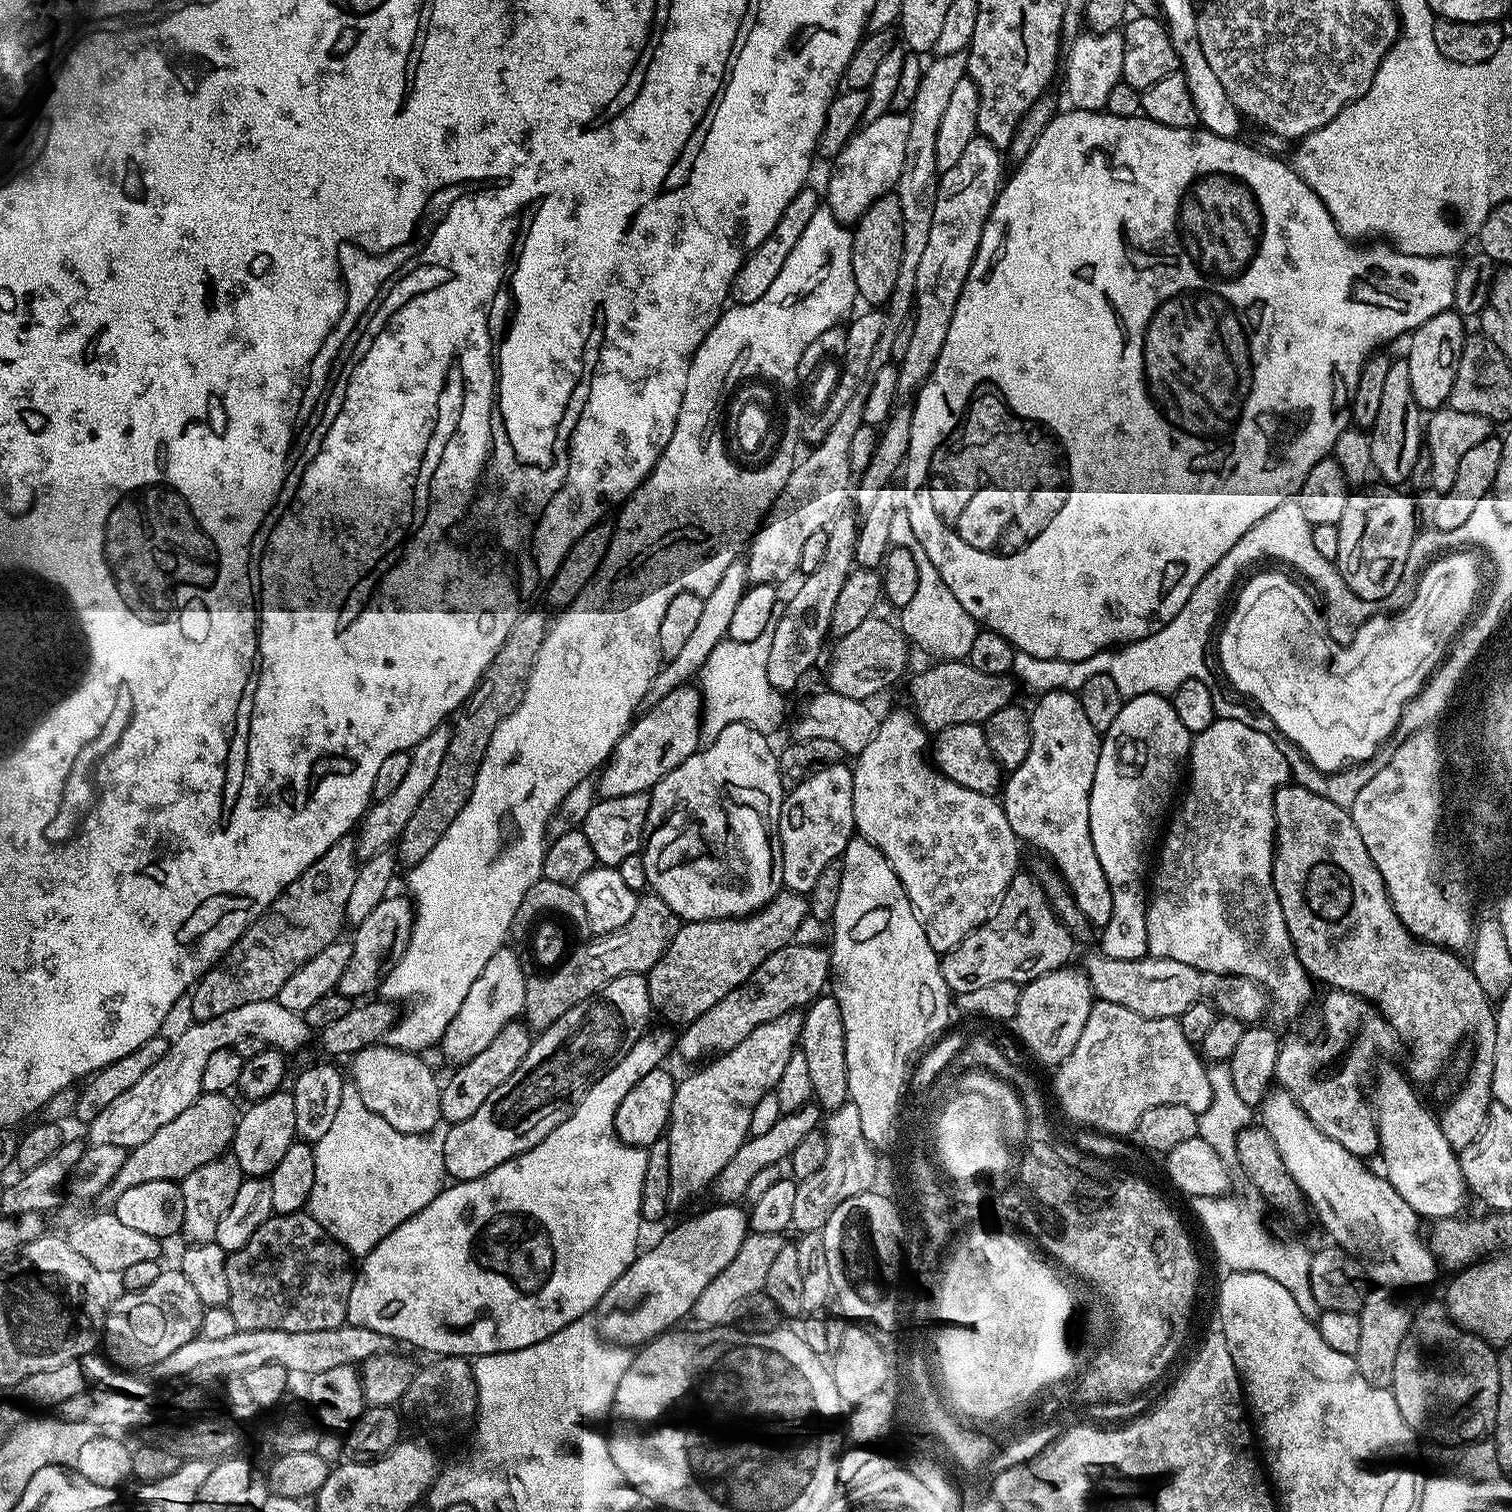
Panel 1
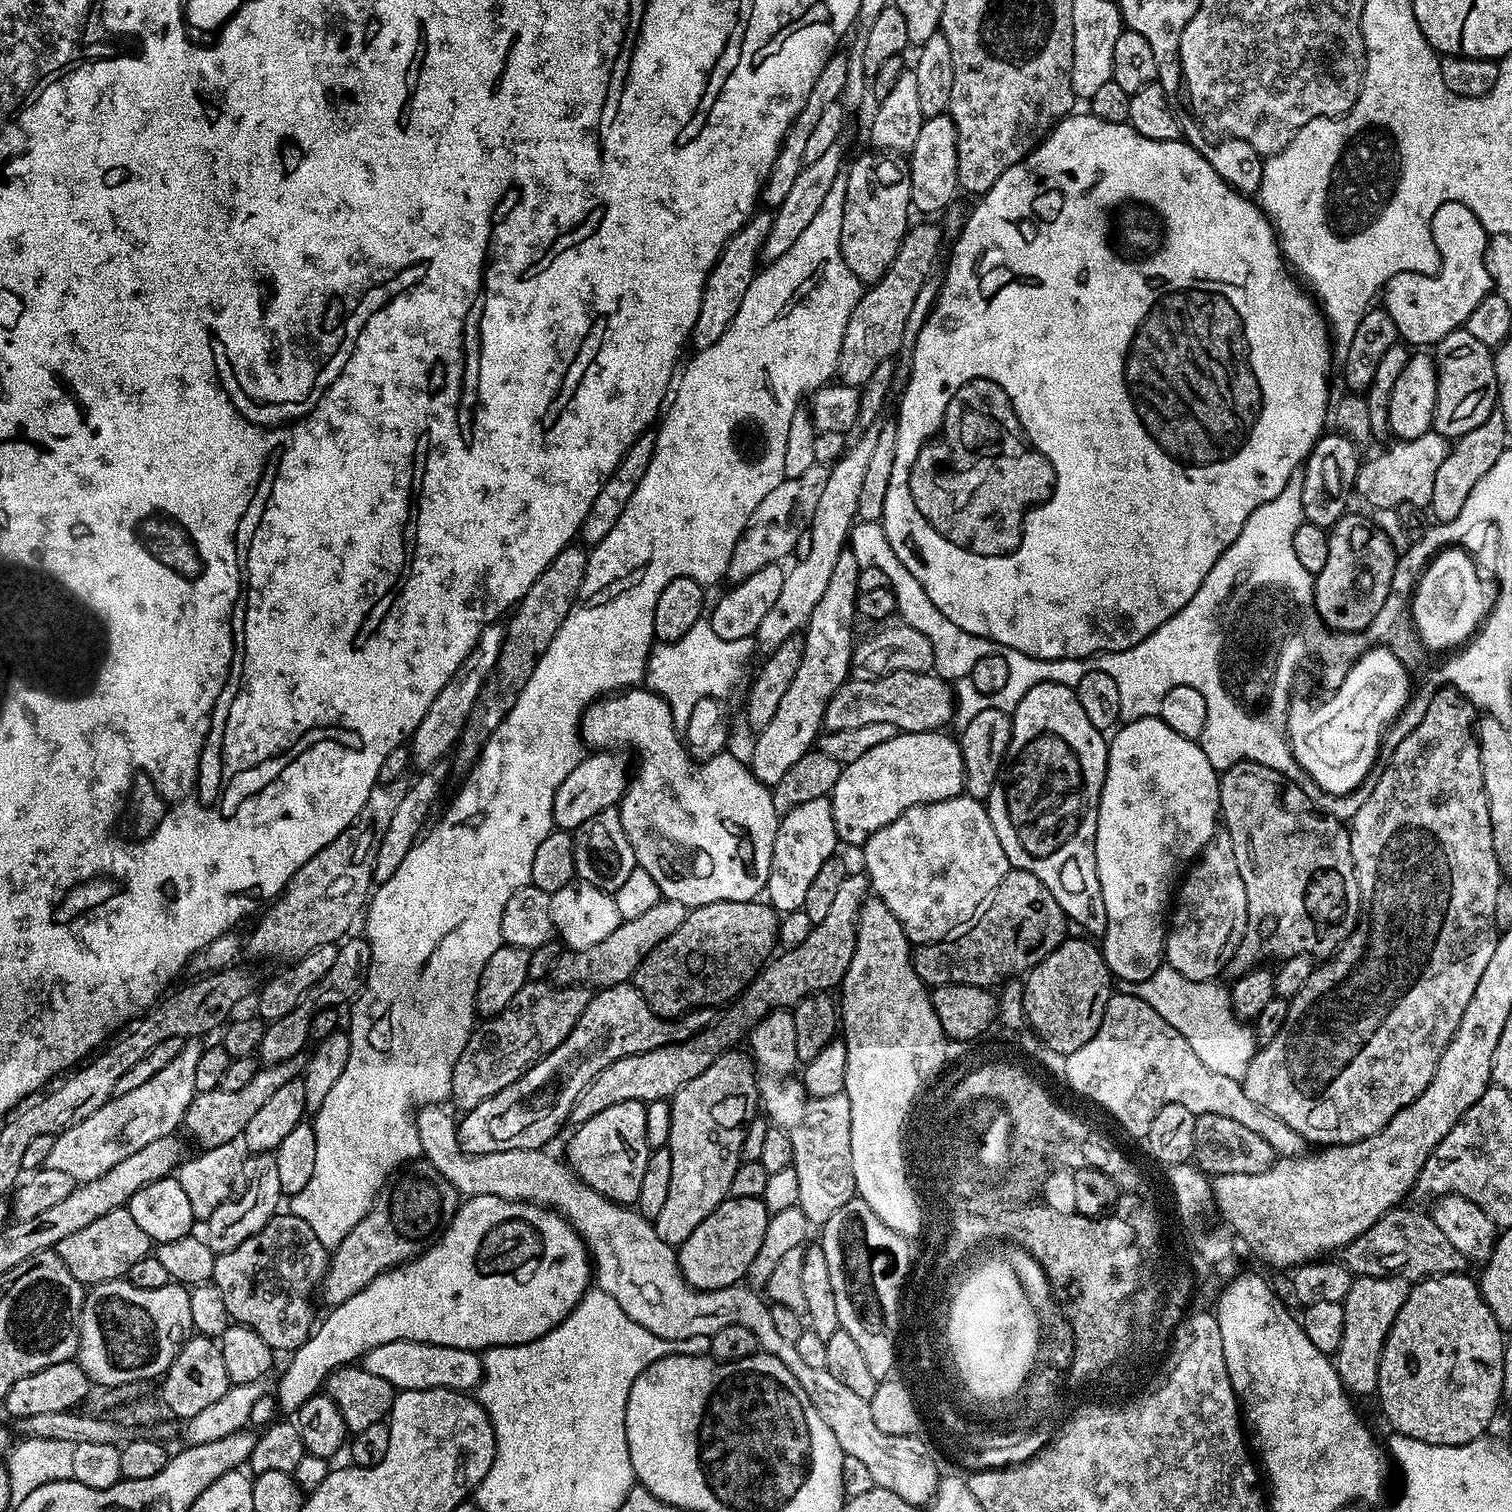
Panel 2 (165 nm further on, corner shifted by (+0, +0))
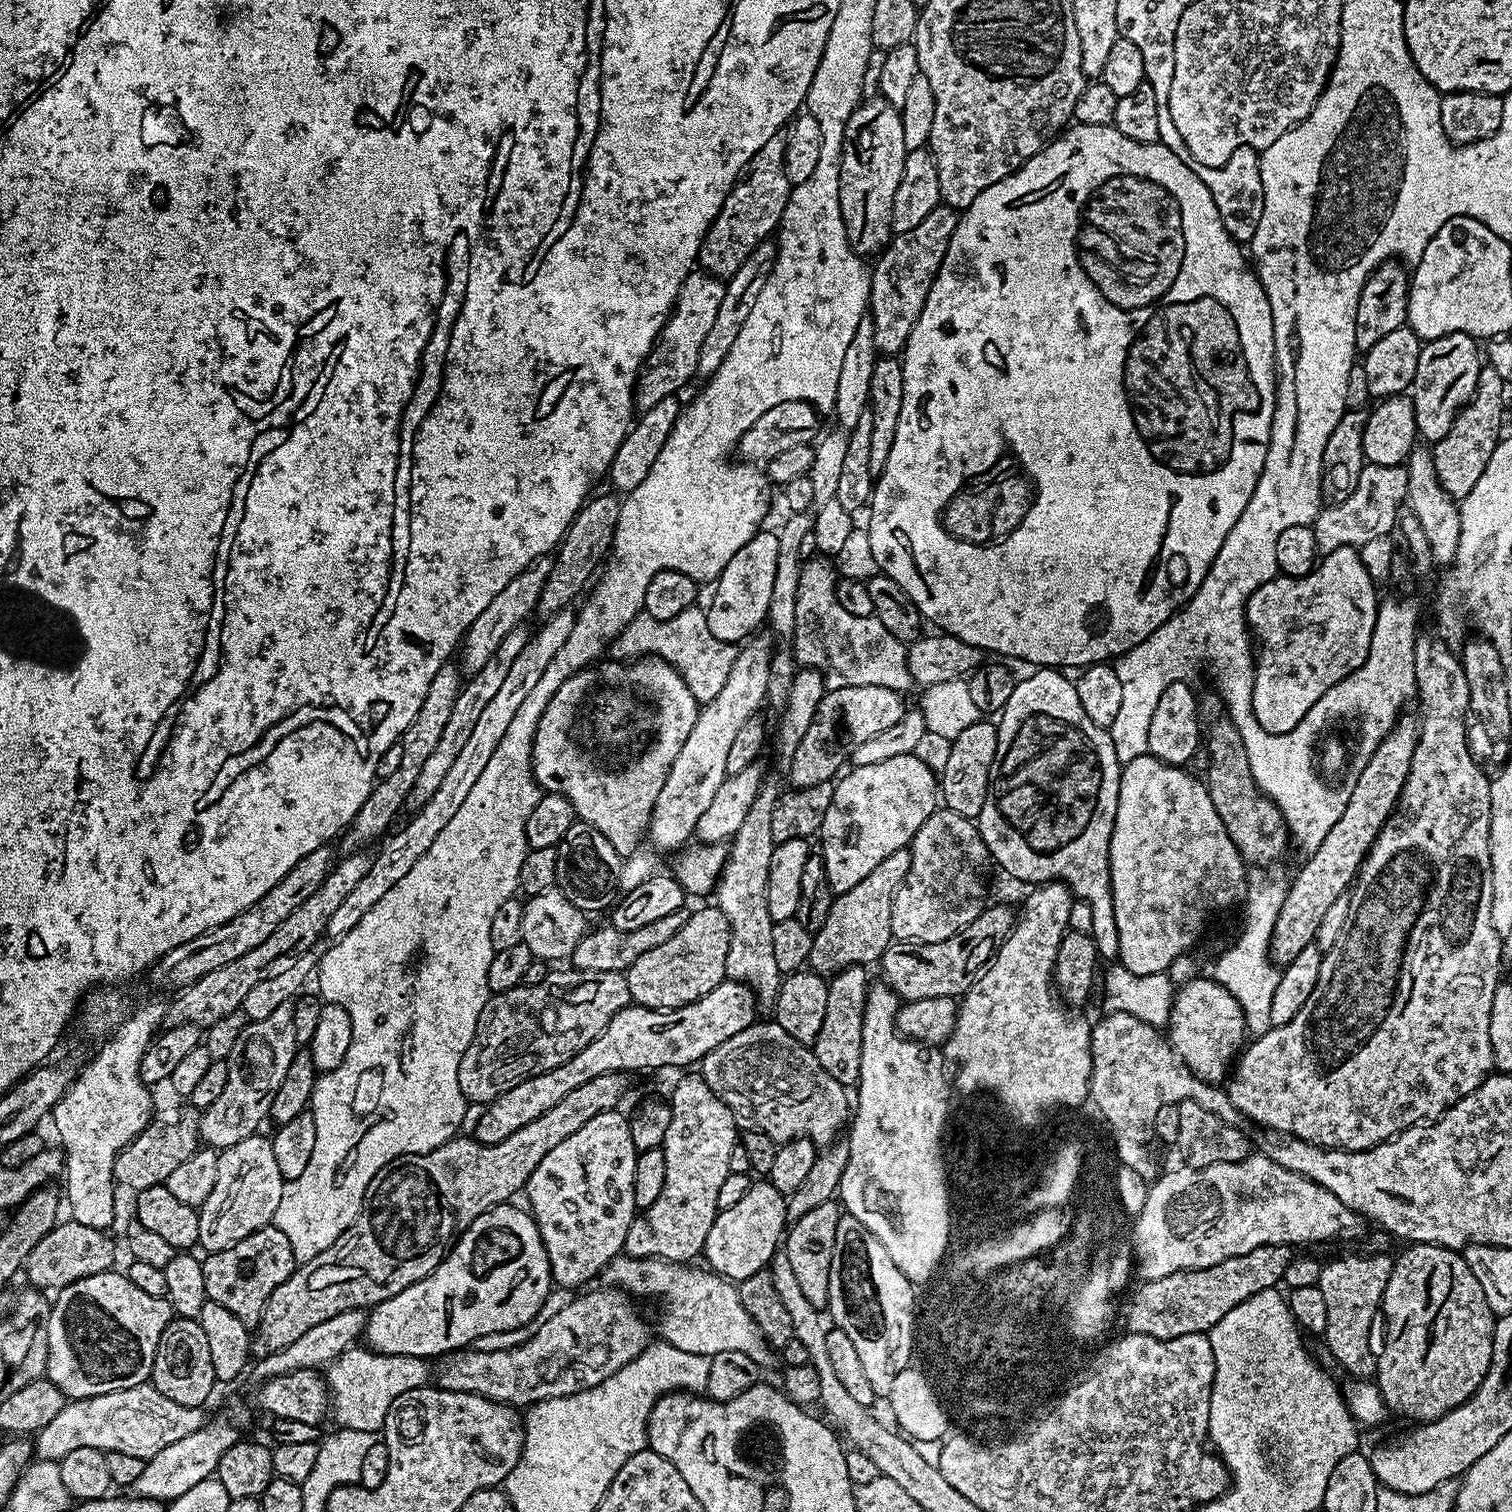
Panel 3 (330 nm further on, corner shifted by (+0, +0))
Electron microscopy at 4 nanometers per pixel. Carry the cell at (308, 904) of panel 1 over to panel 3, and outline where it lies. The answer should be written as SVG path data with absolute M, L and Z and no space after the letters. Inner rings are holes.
M455 663L444 664L438 670L438 674L434 674L434 682L430 682L430 690L426 690L426 698L422 702L418 714L414 714L414 722L410 722L410 726L406 726L406 730L399 738L398 743L402 746L402 759L398 761L398 767L395 768L394 774L390 774L390 778L385 780L377 780L373 784L371 794L366 798L366 802L362 802L358 814L343 833L342 841L344 840L345 849L343 851L345 853L367 849L369 847L367 844L375 836L383 837L393 827L391 824L395 822L396 815L400 811L402 813L405 811L408 795L414 787L418 773L422 771L422 765L432 751L438 747L438 741L442 738L446 722L450 718L450 714L454 714L454 702L458 698L461 687L462 673Z

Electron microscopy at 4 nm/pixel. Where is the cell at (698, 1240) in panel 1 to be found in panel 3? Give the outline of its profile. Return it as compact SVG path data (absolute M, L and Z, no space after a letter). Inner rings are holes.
M756 1182L742 1194L742 1199L734 1206L721 1208L714 1218L714 1226L710 1226L710 1234L706 1234L703 1259L708 1259L707 1267L725 1280L739 1282L750 1278L750 1274L765 1271L771 1265L782 1241L786 1236L788 1219L788 1202L786 1197L770 1182Z

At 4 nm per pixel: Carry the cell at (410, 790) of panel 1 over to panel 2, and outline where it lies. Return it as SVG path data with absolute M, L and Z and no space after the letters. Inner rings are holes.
M500 622L484 625L470 654L466 654L450 682L446 682L446 686L438 690L438 698L430 702L430 710L426 710L422 722L410 737L410 760L415 767L417 764L417 769L427 770L432 765L441 763L455 747L456 739L462 734L462 726L466 726L470 706L474 706L474 698L478 698L478 690L482 690L486 678L494 670L494 662L498 662L498 650L502 650L504 629L505 625Z

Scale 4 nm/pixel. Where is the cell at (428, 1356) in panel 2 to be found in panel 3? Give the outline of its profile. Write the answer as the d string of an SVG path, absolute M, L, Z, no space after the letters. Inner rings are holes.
M599 1287L573 1295L563 1310L558 1310L550 1322L542 1322L536 1334L518 1346L489 1352L447 1353L439 1361L440 1369L437 1372L435 1369L435 1383L451 1392L478 1394L499 1404L510 1404L517 1410L543 1400L562 1400L575 1392L604 1384L606 1378L618 1374L622 1366L640 1357L650 1337L648 1324L632 1305L634 1300L629 1293L622 1288Z

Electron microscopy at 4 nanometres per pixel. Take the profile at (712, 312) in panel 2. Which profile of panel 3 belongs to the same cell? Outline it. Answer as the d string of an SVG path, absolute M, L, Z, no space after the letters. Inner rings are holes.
M694 270L682 282L680 293L676 295L676 305L668 313L664 328L652 353L644 361L644 367L638 373L638 383L634 389L634 404L640 412L650 410L659 400L667 396L676 396L679 388L684 388L697 375L698 354L710 326L718 315L718 306L722 306L725 281L719 276L710 276L703 270Z

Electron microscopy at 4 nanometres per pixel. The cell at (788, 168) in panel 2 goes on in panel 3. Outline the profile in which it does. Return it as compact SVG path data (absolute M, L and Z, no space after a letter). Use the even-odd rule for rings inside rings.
M777 134L766 142L766 146L758 149L758 154L754 154L750 162L746 162L729 190L726 202L722 202L722 210L718 210L714 222L708 227L700 247L698 264L708 275L721 278L733 276L738 266L754 254L757 246L779 229L790 191L785 160L786 138L783 134Z

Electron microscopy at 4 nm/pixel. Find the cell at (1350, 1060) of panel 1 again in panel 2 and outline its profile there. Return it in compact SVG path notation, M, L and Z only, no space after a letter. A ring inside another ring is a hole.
M1449 686L1437 687L1422 722L1419 722L1417 728L1407 734L1394 749L1385 767L1385 773L1371 791L1370 798L1366 799L1350 819L1348 828L1350 854L1354 858L1354 870L1360 891L1360 917L1356 919L1354 930L1341 942L1336 952L1321 963L1324 965L1321 968L1320 965L1313 967L1305 984L1291 997L1282 1030L1274 1034L1269 1044L1257 1047L1244 1075L1244 1093L1246 1098L1250 1098L1250 1102L1255 1102L1262 1110L1274 1114L1274 1118L1282 1118L1282 1122L1286 1122L1290 1130L1297 1132L1306 1142L1312 1143L1313 1140L1316 1146L1353 1144L1378 1134L1387 1126L1390 1118L1398 1114L1398 1110L1410 1106L1410 1102L1414 1102L1414 1098L1418 1098L1418 1094L1422 1094L1422 1090L1430 1086L1430 1078L1434 1078L1434 1070L1438 1070L1438 1058L1442 1050L1446 1050L1454 1030L1458 1030L1458 1022L1462 1022L1462 1014L1466 1006L1470 1006L1470 998L1474 998L1474 986L1478 986L1478 978L1482 978L1482 970L1486 970L1490 954L1494 954L1494 946L1498 939L1495 899L1502 889L1502 873L1494 854L1490 810L1472 714L1474 707L1458 690Z

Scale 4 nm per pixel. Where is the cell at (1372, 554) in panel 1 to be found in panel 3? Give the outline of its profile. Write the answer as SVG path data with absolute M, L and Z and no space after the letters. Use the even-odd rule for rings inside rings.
M1345 547L1327 553L1309 576L1280 574L1254 590L1248 600L1246 615L1249 629L1258 641L1252 709L1262 730L1270 734L1286 734L1302 722L1310 706L1326 694L1326 690L1367 662L1378 617L1376 588L1377 581L1367 572L1359 551L1355 547Z

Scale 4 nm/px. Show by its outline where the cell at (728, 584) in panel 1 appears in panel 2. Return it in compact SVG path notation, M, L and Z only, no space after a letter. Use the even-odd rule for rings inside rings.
M816 463L799 478L784 480L782 491L780 488L770 490L770 494L766 494L766 498L758 502L758 510L754 510L746 530L738 538L734 554L730 554L727 579L732 584L750 578L750 574L762 570L762 566L780 564L788 555L791 557L795 553L798 538L802 538L802 534L812 523L818 497L822 495L822 490L826 490L828 470L829 465Z

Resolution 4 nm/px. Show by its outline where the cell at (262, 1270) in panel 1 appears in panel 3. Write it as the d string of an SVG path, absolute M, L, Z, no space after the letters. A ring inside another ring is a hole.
M273 1223L242 1238L242 1242L234 1242L234 1246L226 1250L207 1253L202 1263L208 1298L218 1302L218 1306L226 1306L226 1310L249 1330L259 1324L270 1294L274 1294L274 1290L278 1290L298 1267L289 1239Z

